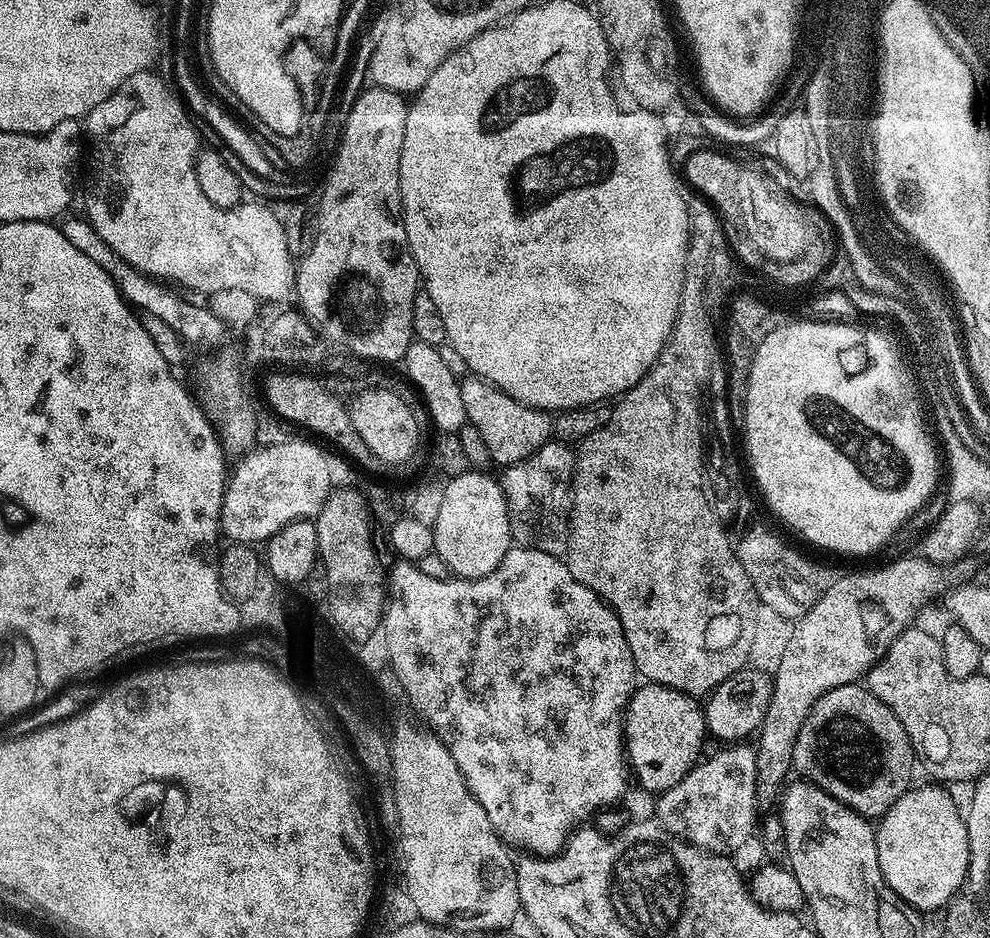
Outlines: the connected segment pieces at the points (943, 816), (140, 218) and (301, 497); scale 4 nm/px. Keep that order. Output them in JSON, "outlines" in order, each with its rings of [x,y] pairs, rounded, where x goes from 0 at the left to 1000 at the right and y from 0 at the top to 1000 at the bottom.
{"outlines":[[[[926,838],[918,839],[917,843],[910,846],[907,855],[903,855],[903,859],[899,859],[899,864],[894,866],[892,870],[888,871],[887,882],[885,883],[885,901],[887,902],[887,919],[891,928],[891,936],[895,936],[895,940],[903,949],[903,953],[911,956],[916,964],[928,970],[930,973],[936,974],[941,972],[944,968],[953,969],[955,965],[962,958],[966,952],[973,948],[977,939],[977,930],[980,926],[980,912],[978,909],[978,894],[976,893],[976,881],[974,880],[975,867],[966,858],[966,853],[957,844],[957,839],[941,838],[945,840],[925,840]]],[[[151,75],[127,83],[127,87],[123,87],[123,92],[119,92],[119,96],[115,96],[111,100],[111,104],[107,104],[107,109],[99,109],[99,113],[95,113],[95,117],[91,117],[88,122],[87,154],[93,157],[93,201],[89,205],[88,236],[102,251],[103,256],[109,259],[131,284],[137,285],[139,289],[143,289],[149,294],[161,296],[166,301],[173,301],[175,304],[183,303],[186,307],[195,307],[196,310],[205,311],[205,313],[227,308],[243,308],[251,310],[263,322],[290,321],[287,319],[290,316],[294,317],[299,309],[300,283],[297,280],[293,267],[290,265],[289,249],[284,231],[282,229],[279,231],[271,223],[274,221],[267,215],[251,215],[255,217],[243,215],[237,222],[221,222],[216,220],[216,215],[212,215],[212,211],[208,211],[208,207],[204,207],[196,178],[196,159],[199,154],[198,136],[194,133],[195,125],[187,114],[186,108],[176,97],[175,91],[169,85],[170,91],[164,82],[157,81],[156,78],[157,76]]],[[[284,469],[249,483],[227,515],[225,539],[222,544],[223,568],[233,578],[260,581],[269,578],[295,554],[314,553],[323,546],[336,523],[335,499],[326,480],[309,469]]]]}

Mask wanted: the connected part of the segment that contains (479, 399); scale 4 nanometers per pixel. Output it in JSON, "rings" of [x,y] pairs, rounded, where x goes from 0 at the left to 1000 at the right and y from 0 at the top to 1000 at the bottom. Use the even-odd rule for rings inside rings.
{"rings":[[[470,400],[465,405],[465,415],[473,451],[479,454],[479,458],[483,458],[483,463],[487,463],[491,480],[495,480],[497,485],[498,496],[512,497],[527,493],[535,488],[535,484],[542,482],[548,473],[554,472],[559,464],[559,445],[555,440],[515,424],[515,420],[499,413],[495,407],[486,405],[484,401]]]}

